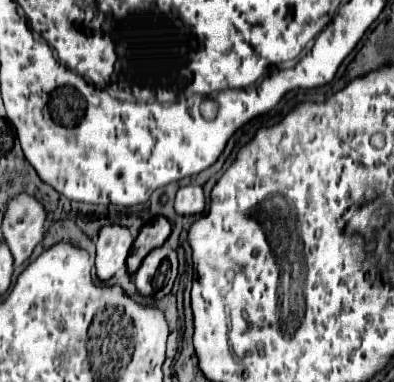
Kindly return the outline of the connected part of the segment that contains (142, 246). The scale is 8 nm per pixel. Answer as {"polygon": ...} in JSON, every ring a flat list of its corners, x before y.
{"polygon":[[155,216,149,224,145,224,139,230,139,236,133,242,133,248,129,252,127,258,127,270,129,274,135,274,135,270,139,268,139,262,143,262,143,258,153,250,163,246,163,242,169,238,171,234,171,224,165,216]]}

